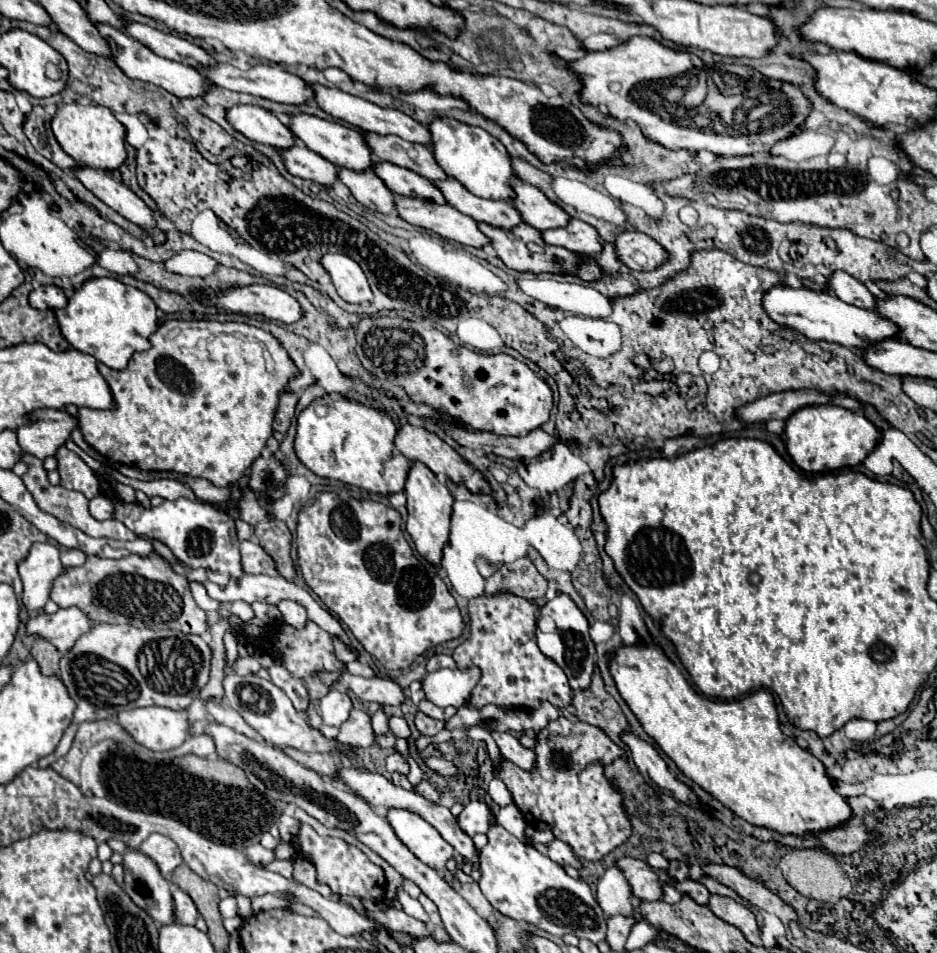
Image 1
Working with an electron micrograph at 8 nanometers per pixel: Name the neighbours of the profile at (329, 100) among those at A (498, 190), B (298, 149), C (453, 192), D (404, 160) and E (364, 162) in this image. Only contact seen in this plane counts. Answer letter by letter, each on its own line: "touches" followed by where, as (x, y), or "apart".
A: touches (429, 134)
B: apart
C: apart
D: touches (396, 135)
E: touches (347, 124)

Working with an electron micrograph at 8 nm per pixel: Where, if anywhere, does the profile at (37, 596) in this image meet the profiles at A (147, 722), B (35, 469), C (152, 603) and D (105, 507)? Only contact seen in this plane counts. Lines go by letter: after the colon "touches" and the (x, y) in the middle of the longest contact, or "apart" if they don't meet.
A: apart
B: apart
C: touches (52, 581)
D: apart

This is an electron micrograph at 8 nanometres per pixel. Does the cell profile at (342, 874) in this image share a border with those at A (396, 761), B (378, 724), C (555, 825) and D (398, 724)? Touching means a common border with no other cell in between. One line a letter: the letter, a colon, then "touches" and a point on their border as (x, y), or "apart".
A: apart
B: apart
C: apart
D: apart

